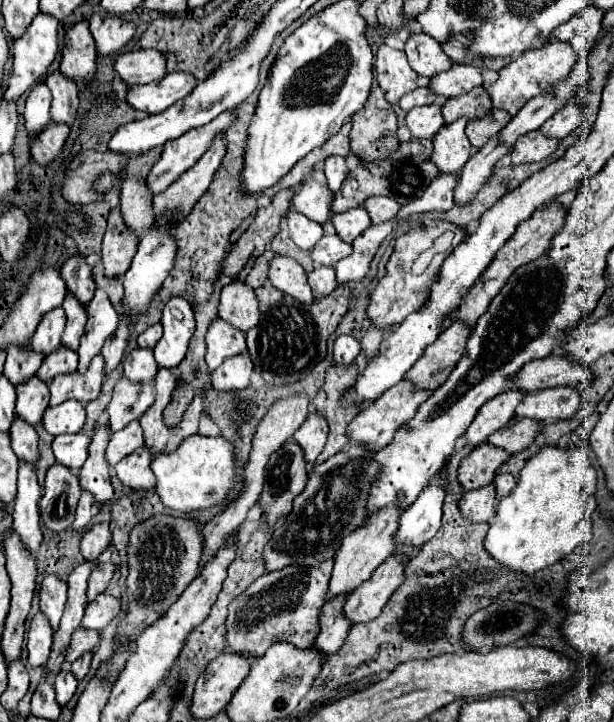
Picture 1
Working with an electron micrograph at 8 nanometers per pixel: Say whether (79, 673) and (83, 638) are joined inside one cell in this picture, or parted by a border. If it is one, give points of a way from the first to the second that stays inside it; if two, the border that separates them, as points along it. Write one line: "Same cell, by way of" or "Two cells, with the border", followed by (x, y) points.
Two cells, with the border (67, 664), (73, 663), (76, 659), (79, 659), (81, 656), (84, 656), (89, 652), (93, 653)

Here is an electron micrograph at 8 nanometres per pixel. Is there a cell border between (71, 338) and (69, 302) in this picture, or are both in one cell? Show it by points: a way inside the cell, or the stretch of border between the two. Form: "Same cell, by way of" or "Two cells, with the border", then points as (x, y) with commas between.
Same cell, by way of (79, 319)

